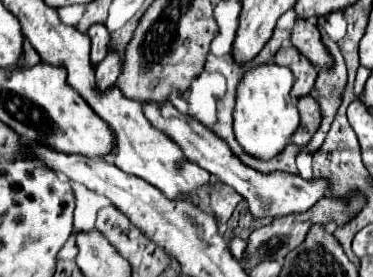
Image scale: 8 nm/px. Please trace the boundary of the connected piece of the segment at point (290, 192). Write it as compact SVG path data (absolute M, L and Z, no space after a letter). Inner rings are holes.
M168 102L166 104L144 104L144 114L150 116L150 122L158 130L168 134L182 148L186 160L202 166L204 170L208 170L210 174L216 174L218 178L222 178L222 182L232 186L248 202L250 214L254 218L280 218L280 216L294 214L294 212L306 212L322 196L330 196L328 180L302 180L300 176L292 176L292 174L286 174L286 172L272 172L272 174L254 172L252 168L244 166L230 152L228 144L222 142L222 138L218 138L210 128L200 124L192 116L180 114Z

